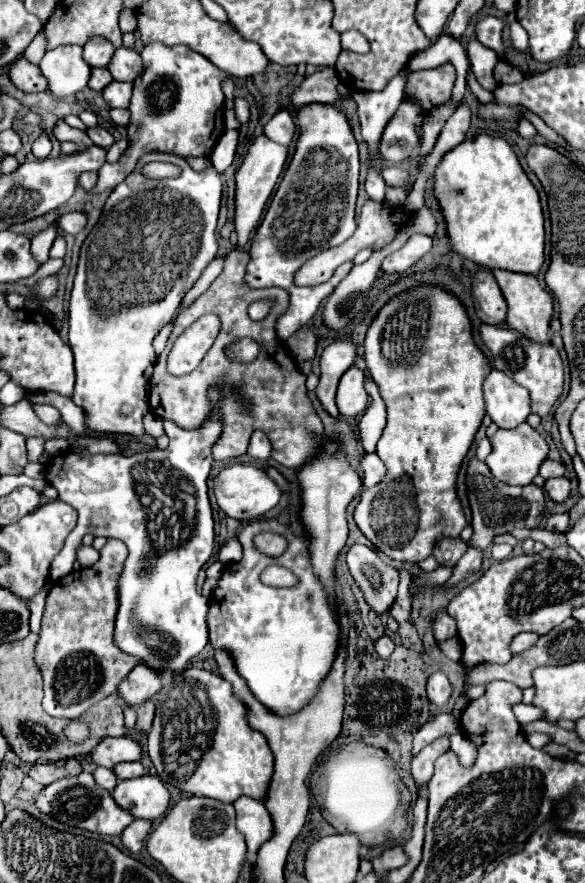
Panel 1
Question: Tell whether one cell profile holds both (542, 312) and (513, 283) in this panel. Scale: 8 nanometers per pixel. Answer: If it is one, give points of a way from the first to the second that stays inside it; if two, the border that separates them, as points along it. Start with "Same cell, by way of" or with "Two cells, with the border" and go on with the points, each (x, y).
Same cell, by way of (541, 314)

